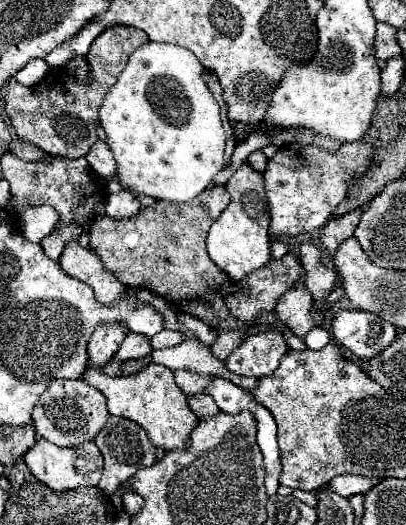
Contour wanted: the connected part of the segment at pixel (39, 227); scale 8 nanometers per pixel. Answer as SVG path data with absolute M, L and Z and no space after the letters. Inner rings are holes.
M36 206L36 208L26 208L20 214L20 224L22 224L22 234L30 242L42 242L54 228L58 226L58 212L50 206Z

